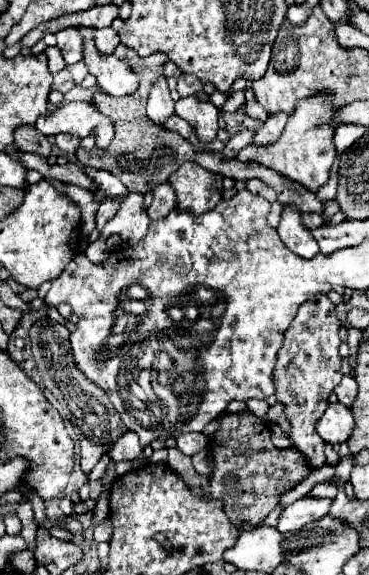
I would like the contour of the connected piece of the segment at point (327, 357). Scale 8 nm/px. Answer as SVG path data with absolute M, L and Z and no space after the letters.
M317 295L305 305L301 305L297 317L291 321L285 331L283 347L277 353L277 367L273 371L273 385L277 401L285 403L285 415L291 421L291 439L293 447L297 447L307 459L311 467L319 467L325 463L321 437L315 433L315 421L323 415L327 407L329 393L339 385L341 373L341 357L339 345L341 339L337 335L341 323L335 315L335 305L327 299L327 295Z

